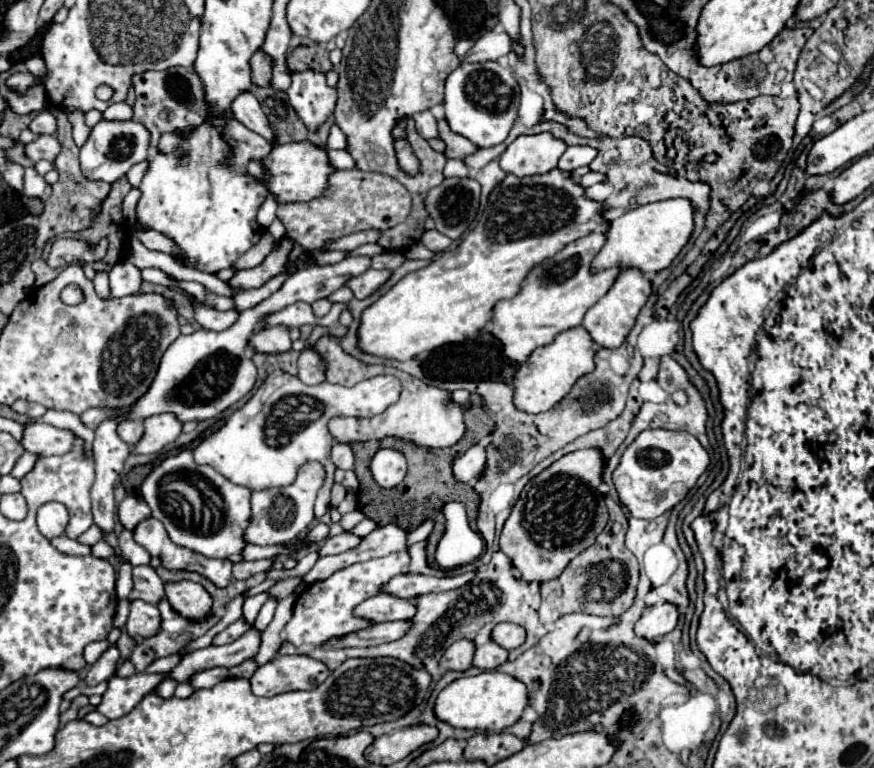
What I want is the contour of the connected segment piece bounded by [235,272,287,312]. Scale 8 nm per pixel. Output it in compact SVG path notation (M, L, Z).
M287 272L275 276L273 280L269 280L269 282L267 282L265 286L261 286L261 288L255 288L255 290L249 290L249 292L239 292L239 294L235 296L235 310L241 312L241 310L247 310L247 308L253 308L253 306L259 304L261 300L269 298L273 292L277 292L277 290L281 288L281 284L285 282L285 278L287 278Z

